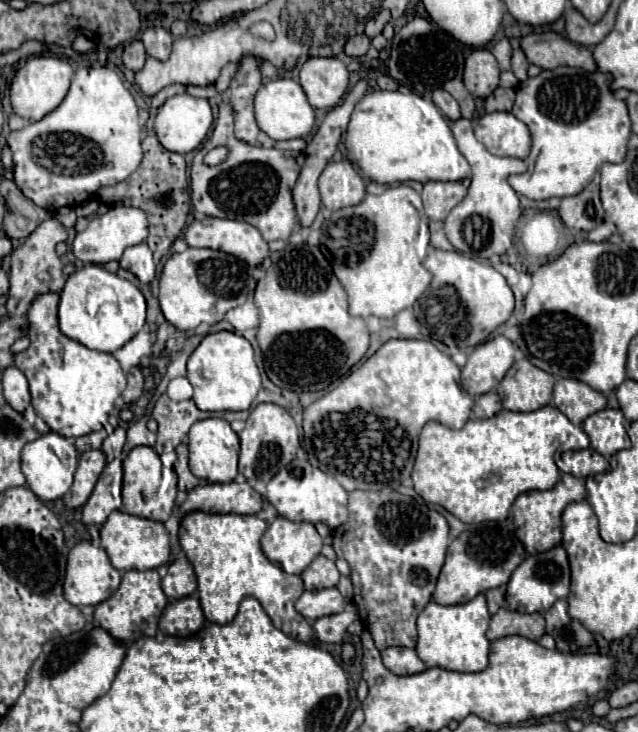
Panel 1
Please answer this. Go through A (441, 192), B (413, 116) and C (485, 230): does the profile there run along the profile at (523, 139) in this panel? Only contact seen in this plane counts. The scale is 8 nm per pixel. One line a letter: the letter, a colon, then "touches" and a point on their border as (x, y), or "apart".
A: apart
B: apart
C: touches (487, 148)

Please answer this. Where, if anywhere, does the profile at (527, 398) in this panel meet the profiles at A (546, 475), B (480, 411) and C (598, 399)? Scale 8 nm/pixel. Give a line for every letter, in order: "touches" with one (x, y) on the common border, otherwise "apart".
A: touches (526, 411)
B: touches (500, 398)
C: touches (552, 391)

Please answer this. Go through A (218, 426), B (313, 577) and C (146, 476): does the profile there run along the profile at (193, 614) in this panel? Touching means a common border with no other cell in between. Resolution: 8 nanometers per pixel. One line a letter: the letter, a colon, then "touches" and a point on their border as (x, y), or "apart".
A: apart
B: apart
C: apart

